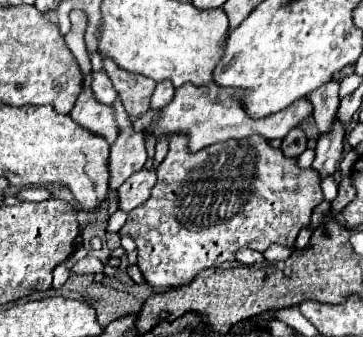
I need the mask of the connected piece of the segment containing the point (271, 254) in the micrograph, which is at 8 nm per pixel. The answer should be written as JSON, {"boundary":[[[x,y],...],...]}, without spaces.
{"boundary":[[[274,245],[272,249],[268,249],[266,251],[266,259],[268,261],[284,261],[284,259],[288,259],[290,255],[292,255],[292,247],[282,247],[282,245]]]}

